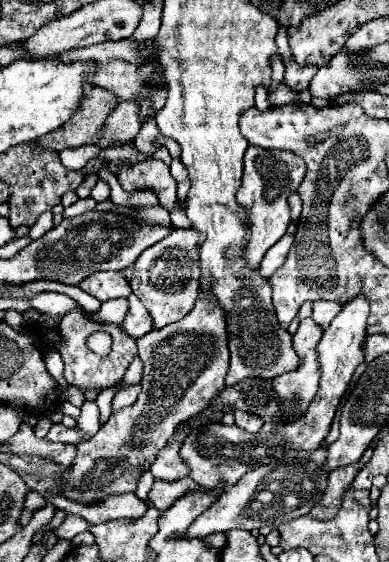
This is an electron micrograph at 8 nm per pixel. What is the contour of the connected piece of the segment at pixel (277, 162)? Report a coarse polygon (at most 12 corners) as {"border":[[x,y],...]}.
{"border":[[248,147],[238,201],[248,267],[286,233],[306,173],[292,151]]}

